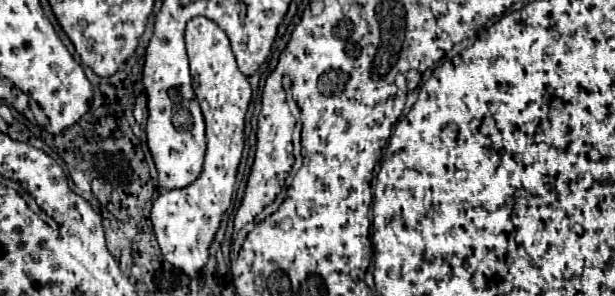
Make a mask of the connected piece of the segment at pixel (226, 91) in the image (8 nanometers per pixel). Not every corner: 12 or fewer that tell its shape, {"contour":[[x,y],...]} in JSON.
{"contour":[[186,25],[202,175],[164,191],[164,259],[198,279],[230,207],[252,97],[226,33]]}

